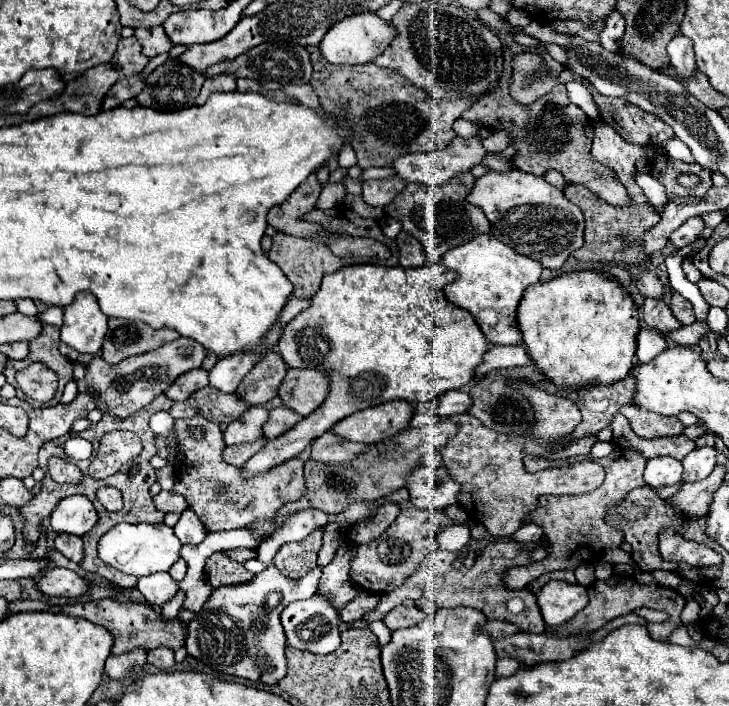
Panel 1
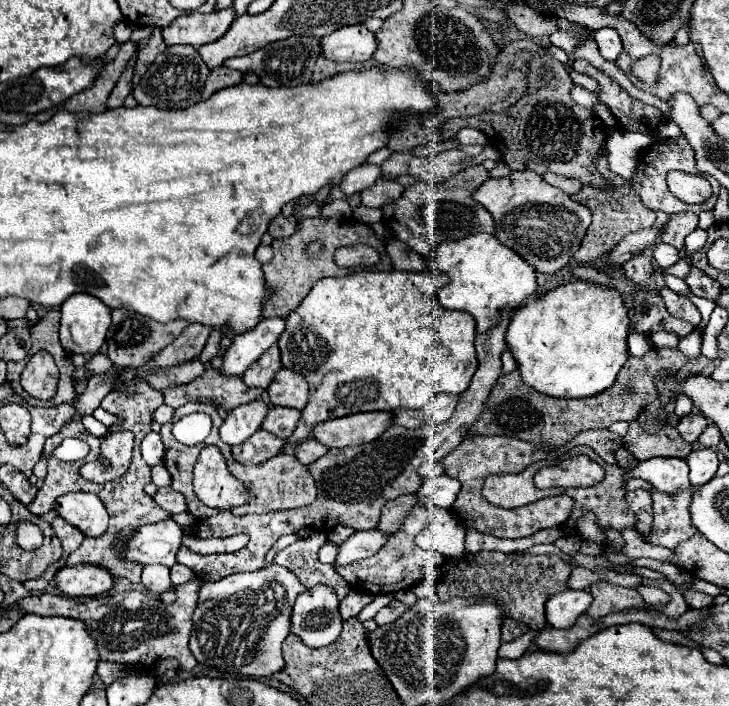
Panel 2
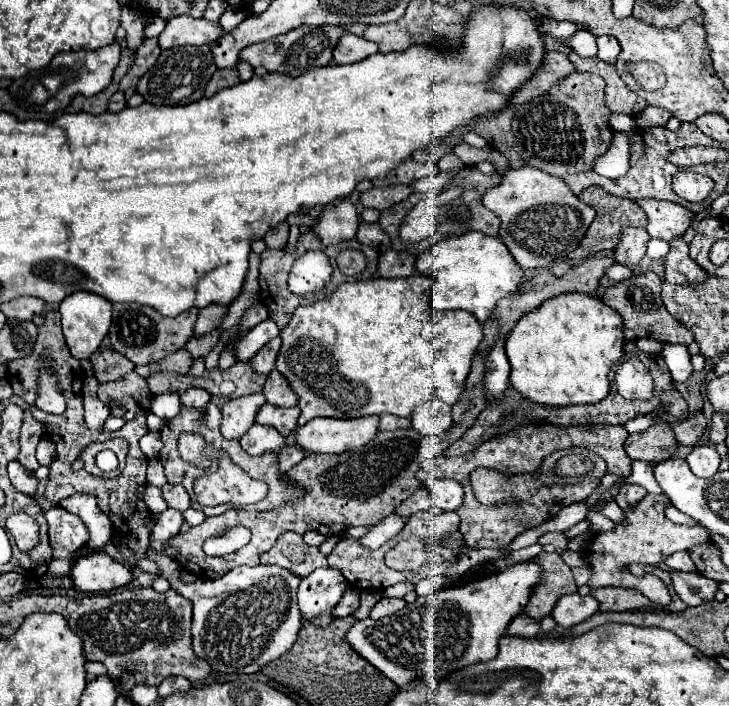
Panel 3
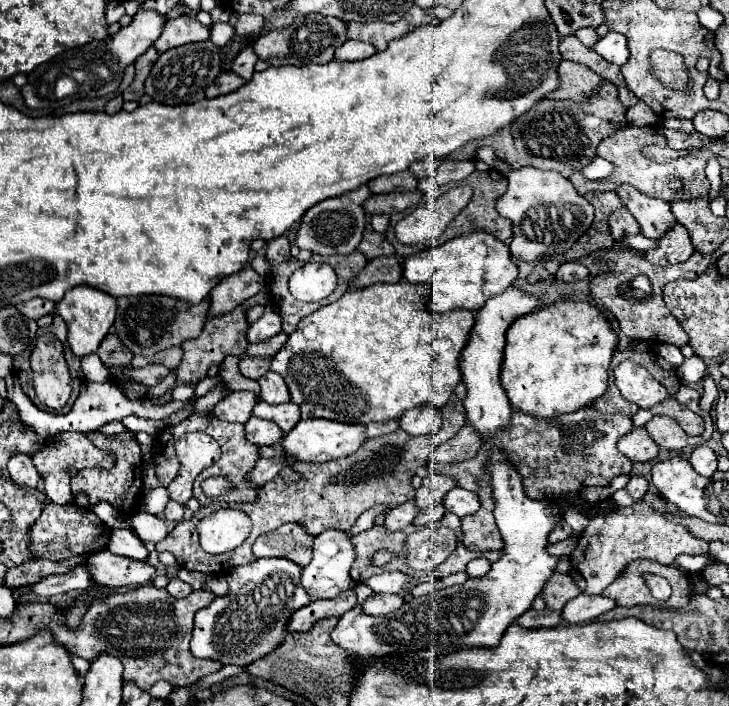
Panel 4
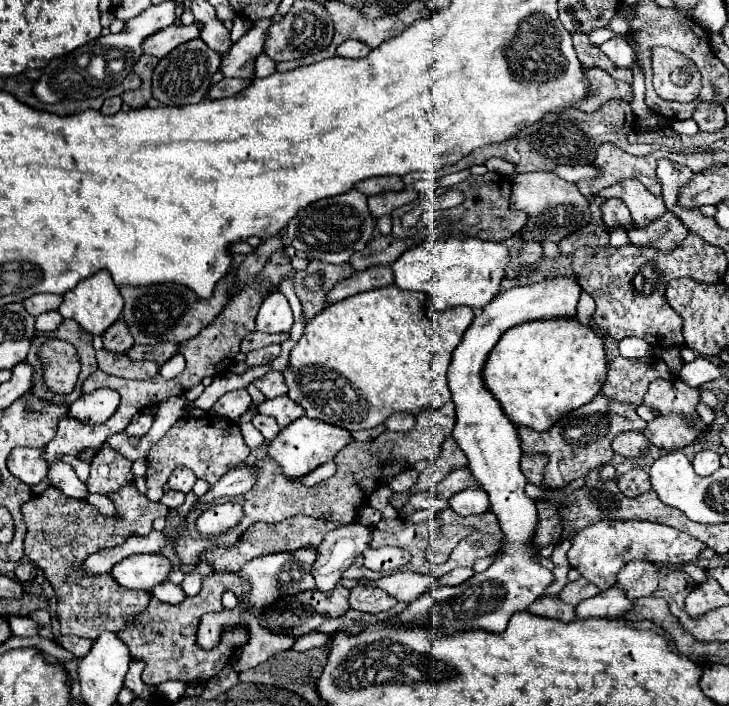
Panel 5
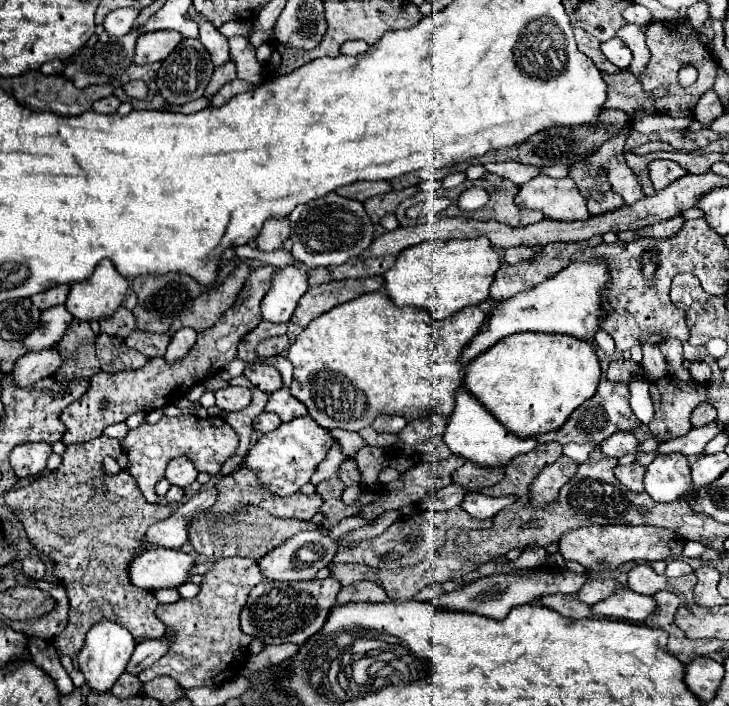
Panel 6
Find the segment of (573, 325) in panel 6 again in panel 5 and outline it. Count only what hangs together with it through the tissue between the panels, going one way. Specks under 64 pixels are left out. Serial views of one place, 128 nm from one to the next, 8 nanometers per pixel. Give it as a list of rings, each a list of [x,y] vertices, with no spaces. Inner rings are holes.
[[[554,276],[552,280],[544,280],[538,284],[514,286],[500,292],[488,306],[484,306],[484,310],[476,314],[474,322],[464,332],[464,338],[454,350],[452,364],[448,368],[448,386],[452,392],[452,402],[456,404],[456,428],[452,430],[452,436],[466,454],[470,472],[488,492],[492,512],[498,516],[500,528],[506,534],[508,544],[504,546],[504,554],[498,554],[488,570],[474,574],[464,584],[452,588],[448,586],[432,588],[430,596],[434,604],[428,614],[420,614],[416,598],[402,614],[394,616],[392,622],[424,626],[430,628],[430,632],[436,636],[442,636],[444,632],[452,634],[472,628],[482,628],[488,632],[504,632],[510,616],[514,612],[526,610],[554,582],[554,574],[536,562],[538,552],[530,544],[538,514],[534,500],[530,500],[524,494],[526,478],[522,476],[518,466],[522,458],[518,430],[506,418],[494,396],[484,388],[480,372],[484,368],[490,350],[508,328],[514,328],[530,320],[576,318],[576,304],[580,300],[580,294],[582,288],[576,276]]]

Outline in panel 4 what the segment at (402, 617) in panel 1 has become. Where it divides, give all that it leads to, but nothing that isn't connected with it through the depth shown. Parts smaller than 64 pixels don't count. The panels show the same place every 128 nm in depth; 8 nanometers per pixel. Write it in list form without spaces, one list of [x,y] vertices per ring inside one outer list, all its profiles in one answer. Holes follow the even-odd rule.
[[[372,594],[362,602],[362,612],[370,616],[386,616],[398,610],[402,604],[404,600],[396,594]]]

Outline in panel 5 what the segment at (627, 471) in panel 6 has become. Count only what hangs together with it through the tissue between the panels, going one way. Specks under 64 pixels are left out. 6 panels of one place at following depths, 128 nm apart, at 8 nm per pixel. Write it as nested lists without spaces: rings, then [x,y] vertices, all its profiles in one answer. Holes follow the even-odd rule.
[[[632,468],[630,472],[622,474],[618,478],[618,488],[626,494],[626,496],[640,496],[642,492],[650,490],[650,480],[648,480],[648,472],[644,468]]]

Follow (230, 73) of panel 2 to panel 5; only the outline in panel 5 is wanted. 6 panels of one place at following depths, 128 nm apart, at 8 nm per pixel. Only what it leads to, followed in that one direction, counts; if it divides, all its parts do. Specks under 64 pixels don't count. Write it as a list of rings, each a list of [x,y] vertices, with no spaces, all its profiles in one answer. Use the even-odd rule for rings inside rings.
[[[224,78],[220,80],[218,84],[214,84],[210,88],[210,98],[212,100],[222,100],[222,98],[230,98],[230,96],[236,96],[238,92],[242,92],[244,88],[248,88],[250,80],[238,80],[238,78]]]

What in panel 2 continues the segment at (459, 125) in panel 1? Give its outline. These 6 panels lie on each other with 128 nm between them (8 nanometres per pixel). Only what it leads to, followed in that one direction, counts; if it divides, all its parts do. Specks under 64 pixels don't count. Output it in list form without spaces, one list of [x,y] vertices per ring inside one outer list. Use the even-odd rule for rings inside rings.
[[[462,128],[456,134],[456,138],[458,138],[460,144],[480,144],[480,146],[486,146],[488,144],[488,138],[482,132],[474,130],[474,128]]]

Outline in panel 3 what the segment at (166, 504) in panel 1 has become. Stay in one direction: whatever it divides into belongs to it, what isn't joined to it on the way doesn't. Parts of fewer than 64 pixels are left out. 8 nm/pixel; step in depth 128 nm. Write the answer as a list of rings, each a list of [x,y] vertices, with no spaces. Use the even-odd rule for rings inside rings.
[[[176,484],[162,486],[162,496],[164,496],[164,500],[168,502],[170,508],[176,508],[180,512],[184,512],[184,510],[190,508],[190,496],[188,496],[186,488],[180,486],[180,484],[178,486]]]

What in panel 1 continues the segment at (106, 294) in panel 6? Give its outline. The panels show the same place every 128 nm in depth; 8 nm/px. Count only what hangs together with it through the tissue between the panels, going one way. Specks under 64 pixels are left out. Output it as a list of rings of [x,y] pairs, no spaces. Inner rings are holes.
[[[80,292],[80,296],[76,296],[68,308],[64,308],[60,340],[80,354],[96,356],[102,348],[106,330],[108,316],[100,312],[98,302],[90,292]]]

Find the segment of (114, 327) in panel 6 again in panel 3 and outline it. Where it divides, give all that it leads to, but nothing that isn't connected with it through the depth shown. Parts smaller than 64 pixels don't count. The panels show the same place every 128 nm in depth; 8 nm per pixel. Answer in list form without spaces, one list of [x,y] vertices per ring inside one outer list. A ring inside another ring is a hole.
[[[102,348],[92,354],[92,364],[98,382],[110,382],[118,380],[130,370],[134,370],[134,364],[126,358],[122,358],[118,352],[112,352],[112,348]]]

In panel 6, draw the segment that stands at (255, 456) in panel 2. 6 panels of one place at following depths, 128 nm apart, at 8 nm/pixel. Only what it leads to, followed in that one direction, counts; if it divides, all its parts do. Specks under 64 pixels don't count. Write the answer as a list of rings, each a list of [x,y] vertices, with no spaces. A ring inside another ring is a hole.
[[[262,412],[262,414],[258,414],[256,420],[254,420],[254,430],[266,434],[266,432],[272,432],[274,428],[278,428],[280,422],[282,422],[280,416],[276,416],[276,414],[272,414],[272,412]]]

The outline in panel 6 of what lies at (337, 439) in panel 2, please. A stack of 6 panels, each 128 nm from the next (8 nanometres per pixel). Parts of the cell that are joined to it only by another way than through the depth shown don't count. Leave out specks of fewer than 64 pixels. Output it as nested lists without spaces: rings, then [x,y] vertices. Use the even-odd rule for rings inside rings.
[[[310,416],[294,418],[286,424],[280,424],[272,434],[264,434],[248,452],[246,460],[240,464],[252,472],[260,480],[268,492],[276,496],[292,496],[296,494],[316,472],[316,466],[324,460],[328,448],[332,446],[332,436],[328,430],[318,426]]]

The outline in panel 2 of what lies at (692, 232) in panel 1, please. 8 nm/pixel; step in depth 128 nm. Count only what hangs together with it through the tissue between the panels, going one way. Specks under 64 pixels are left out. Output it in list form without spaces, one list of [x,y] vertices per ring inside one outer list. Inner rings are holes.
[[[680,212],[680,214],[670,214],[668,222],[664,224],[662,236],[660,240],[674,246],[674,248],[682,248],[684,246],[684,238],[698,226],[698,214],[692,212]]]

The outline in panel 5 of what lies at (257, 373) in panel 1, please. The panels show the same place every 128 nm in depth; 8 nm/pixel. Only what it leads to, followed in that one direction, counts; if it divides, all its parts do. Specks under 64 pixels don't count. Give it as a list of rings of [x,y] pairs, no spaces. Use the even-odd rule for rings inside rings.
[[[250,332],[244,340],[242,340],[242,352],[250,352],[250,350],[256,350],[256,348],[262,348],[262,346],[268,346],[268,344],[282,344],[284,340],[288,340],[288,334],[266,334],[266,332]]]

